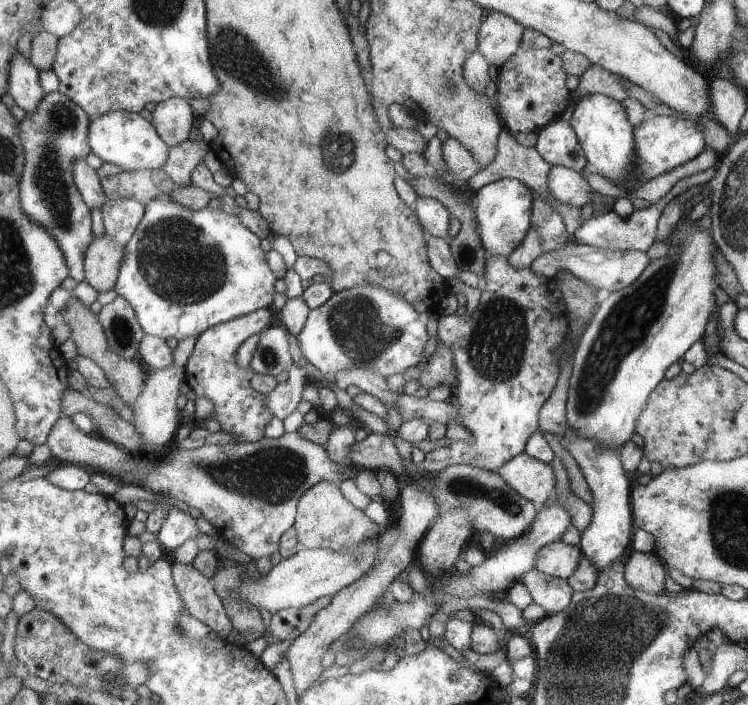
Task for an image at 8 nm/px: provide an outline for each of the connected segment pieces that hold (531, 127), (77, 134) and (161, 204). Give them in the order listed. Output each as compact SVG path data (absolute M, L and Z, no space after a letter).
M521 46L499 69L497 78L498 116L505 128L514 135L517 132L539 132L559 119L573 100L572 91L565 84L567 73L563 60L549 49L526 49Z
M61 91L47 93L38 110L33 115L28 113L28 119L20 123L26 152L21 183L24 211L57 239L68 260L70 276L77 282L86 281L85 259L95 238L91 207L85 202L73 174L76 160L85 159L92 152L91 123L88 112Z
M159 198L146 204L146 213L136 230L135 236L125 246L125 258L120 270L120 275L116 284L115 291L121 295L129 304L133 305L138 321L143 327L147 335L155 335L162 339L169 340L175 338L182 341L188 338L198 338L203 332L209 328L232 321L236 318L251 314L259 309L273 308L273 302L277 298L275 292L275 282L277 282L277 274L273 272L273 268L267 262L267 252L261 248L261 238L253 230L249 230L241 218L234 212L227 213L215 206L205 207L204 209L193 210L188 206L182 205L180 202L169 198Z

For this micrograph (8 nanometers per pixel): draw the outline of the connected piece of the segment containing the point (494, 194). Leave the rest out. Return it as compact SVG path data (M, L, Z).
M499 179L484 186L475 196L475 212L480 237L487 253L493 257L511 256L525 240L532 226L533 191L519 179Z

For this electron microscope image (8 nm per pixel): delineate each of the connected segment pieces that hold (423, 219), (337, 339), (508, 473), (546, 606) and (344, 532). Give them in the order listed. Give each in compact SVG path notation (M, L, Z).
M417 196L413 209L427 233L446 239L450 236L453 214L442 201L433 197Z
M367 283L336 292L323 306L310 312L306 325L296 336L302 356L321 374L337 376L349 369L369 369L389 378L393 374L406 374L411 366L418 366L425 360L426 353L435 340L435 325L425 314L419 312L405 295L385 288L383 285Z
M527 453L512 458L498 472L521 496L532 500L538 508L555 495L555 472L551 463L534 459Z
M535 568L520 576L520 581L529 587L534 602L545 610L546 616L564 611L575 593L568 579L552 577Z
M324 480L312 486L301 497L298 504L298 515L294 527L298 532L300 544L307 549L327 548L340 549L349 544L356 547L375 535L381 534L383 527L375 524L365 512L353 506L341 492L339 483Z

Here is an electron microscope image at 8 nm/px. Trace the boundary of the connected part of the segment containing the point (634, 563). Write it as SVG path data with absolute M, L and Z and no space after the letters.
M636 551L626 561L626 579L638 591L651 594L665 593L668 566L655 553Z

